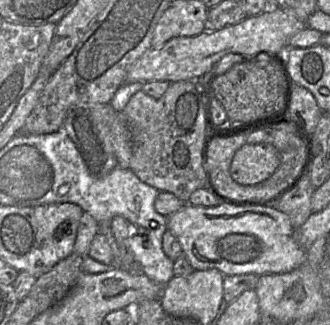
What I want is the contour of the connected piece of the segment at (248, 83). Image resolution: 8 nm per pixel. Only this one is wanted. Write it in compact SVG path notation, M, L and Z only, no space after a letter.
M271 58L252 61L235 60L227 72L207 78L207 91L224 107L231 121L247 121L281 112L288 86L279 63Z

